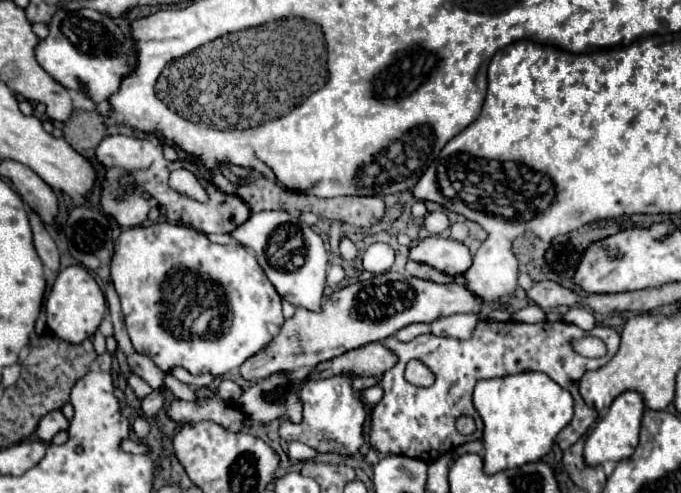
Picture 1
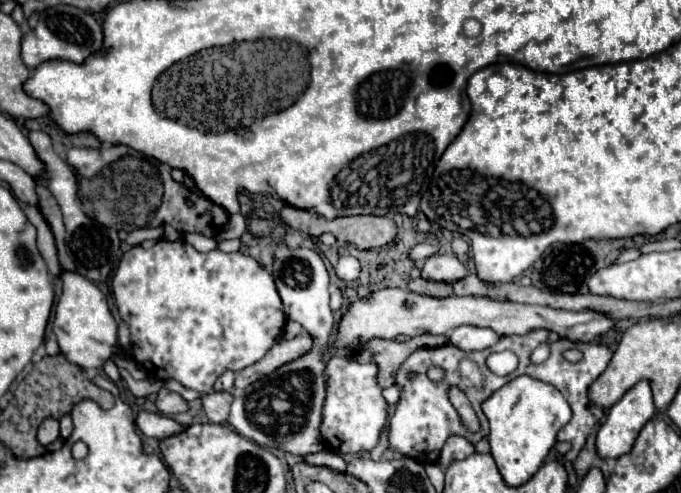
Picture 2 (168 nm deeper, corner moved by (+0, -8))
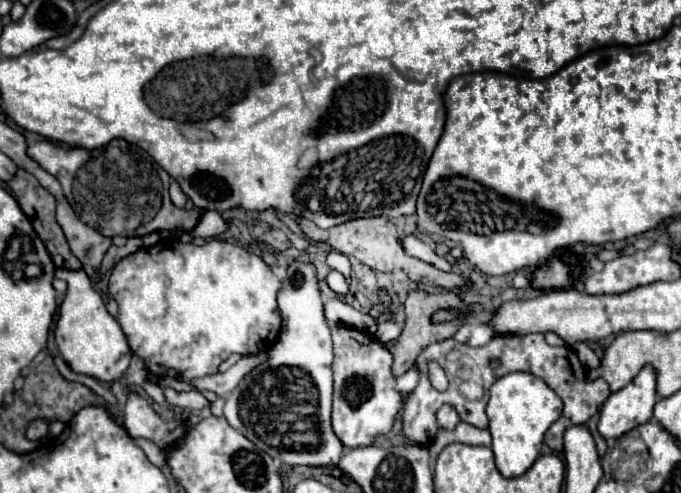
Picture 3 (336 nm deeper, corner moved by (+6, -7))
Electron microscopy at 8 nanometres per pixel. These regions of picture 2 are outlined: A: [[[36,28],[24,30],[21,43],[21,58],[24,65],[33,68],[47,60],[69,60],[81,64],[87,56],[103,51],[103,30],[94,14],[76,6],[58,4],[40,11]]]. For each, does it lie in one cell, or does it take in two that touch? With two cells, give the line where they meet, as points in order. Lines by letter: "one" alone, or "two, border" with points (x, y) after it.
A: one

